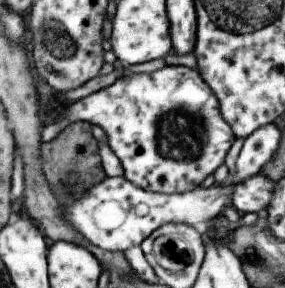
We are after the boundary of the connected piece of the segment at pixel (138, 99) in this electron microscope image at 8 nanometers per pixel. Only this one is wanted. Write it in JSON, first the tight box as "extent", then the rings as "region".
{"extent":[41,65,235,195],"region":[[[165,65],[161,69],[151,73],[138,73],[129,76],[123,75],[116,79],[111,85],[99,89],[98,91],[69,103],[66,106],[62,106],[62,109],[63,113],[61,113],[61,116],[58,117],[55,122],[49,122],[49,124],[41,126],[41,144],[53,140],[67,125],[73,124],[75,121],[85,121],[90,125],[94,124],[95,126],[99,126],[99,128],[105,133],[105,136],[107,136],[107,144],[109,148],[119,159],[119,164],[121,164],[121,168],[124,172],[123,177],[133,184],[133,186],[139,187],[140,189],[166,195],[190,191],[197,187],[206,176],[212,174],[220,164],[223,164],[223,158],[225,158],[225,154],[227,154],[227,150],[229,150],[232,141],[235,140],[231,127],[228,126],[225,119],[221,116],[216,96],[212,93],[212,90],[207,86],[207,83],[200,77],[200,74],[195,69],[189,69],[182,65]]]}

